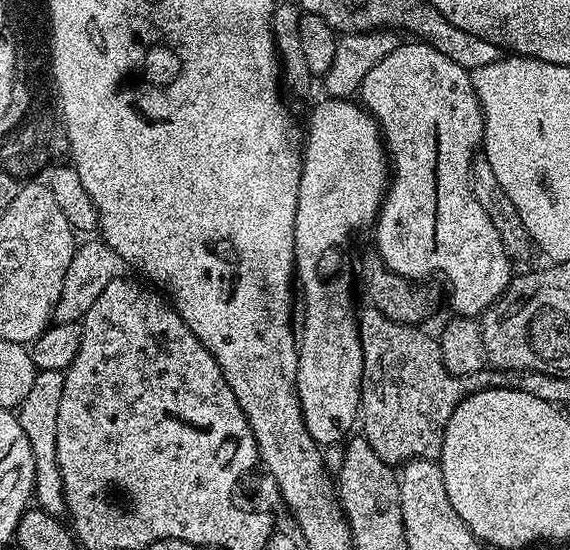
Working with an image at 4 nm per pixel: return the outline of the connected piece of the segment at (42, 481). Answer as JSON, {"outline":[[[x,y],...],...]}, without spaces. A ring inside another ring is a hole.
{"outline":[[[37,370],[34,374],[32,391],[24,398],[24,403],[19,405],[16,416],[20,427],[24,427],[24,435],[28,435],[28,443],[32,447],[34,456],[34,496],[37,508],[55,515],[66,513],[66,496],[60,467],[56,459],[56,411],[60,411],[60,395],[64,391],[63,371]]]}

